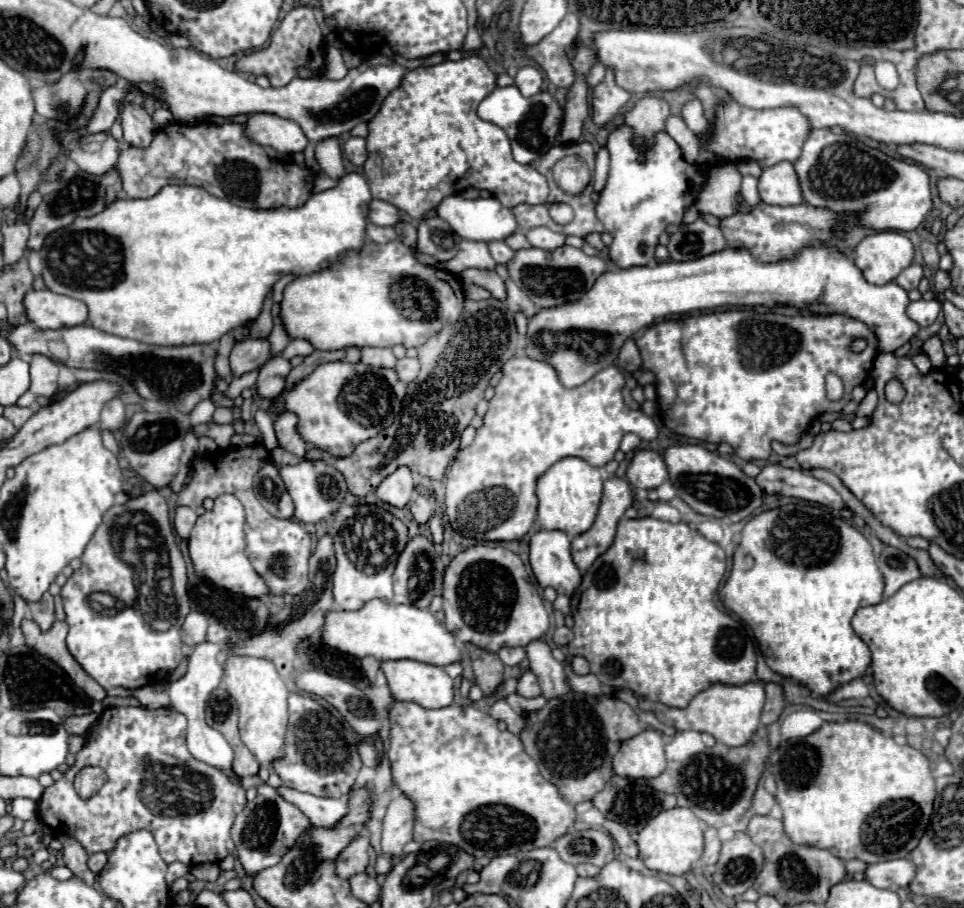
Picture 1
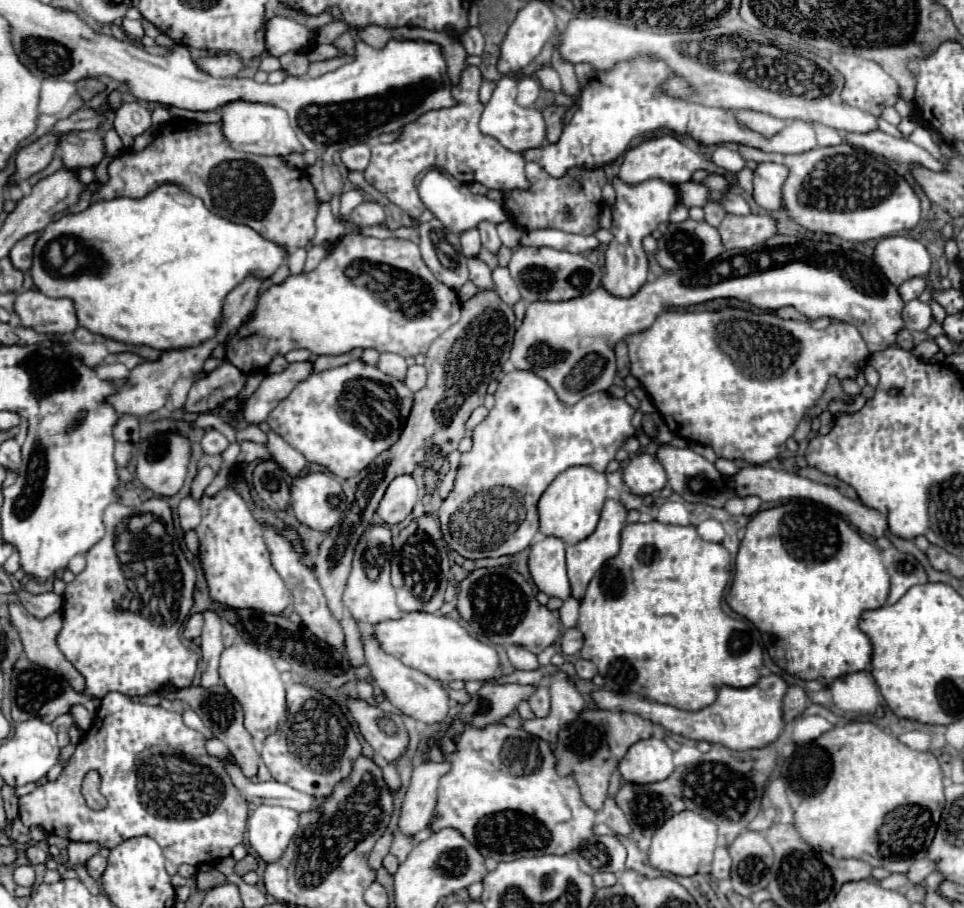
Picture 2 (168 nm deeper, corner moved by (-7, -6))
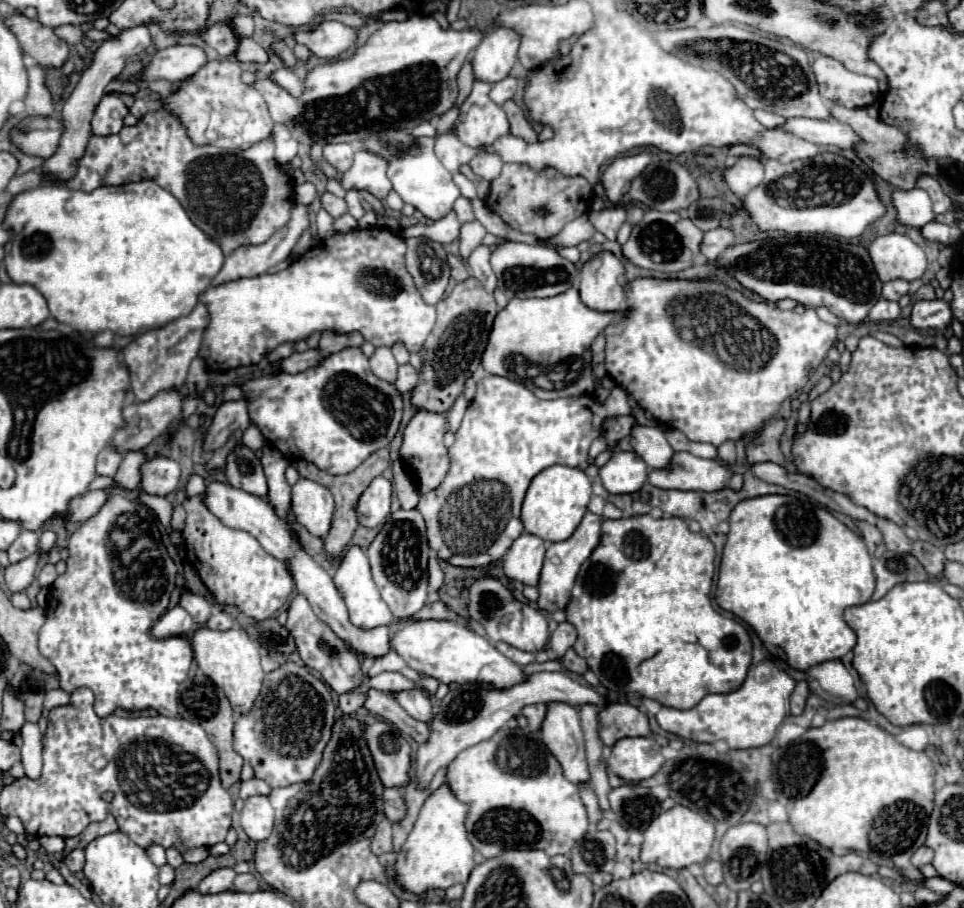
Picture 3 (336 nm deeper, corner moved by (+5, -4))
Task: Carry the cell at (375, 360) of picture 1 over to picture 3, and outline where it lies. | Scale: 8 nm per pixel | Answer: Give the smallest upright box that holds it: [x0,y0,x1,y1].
[369,347,399,383]

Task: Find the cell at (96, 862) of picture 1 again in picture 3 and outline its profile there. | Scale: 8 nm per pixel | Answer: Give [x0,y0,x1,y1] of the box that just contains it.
[63,849,85,873]

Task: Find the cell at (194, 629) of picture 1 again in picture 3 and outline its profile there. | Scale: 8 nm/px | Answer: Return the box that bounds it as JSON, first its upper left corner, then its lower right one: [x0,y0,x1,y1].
[151,607,193,637]

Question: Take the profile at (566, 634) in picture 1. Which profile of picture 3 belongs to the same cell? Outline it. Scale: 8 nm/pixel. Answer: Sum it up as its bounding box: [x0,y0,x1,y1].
[549,623,577,657]

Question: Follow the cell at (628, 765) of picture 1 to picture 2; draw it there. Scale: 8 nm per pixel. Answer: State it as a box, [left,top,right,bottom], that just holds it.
[619,737,673,785]

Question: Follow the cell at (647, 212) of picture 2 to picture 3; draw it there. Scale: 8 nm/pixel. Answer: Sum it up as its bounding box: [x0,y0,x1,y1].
[579,253,625,311]

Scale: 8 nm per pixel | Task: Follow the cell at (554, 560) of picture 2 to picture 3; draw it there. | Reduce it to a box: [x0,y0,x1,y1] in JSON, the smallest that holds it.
[503,533,545,585]

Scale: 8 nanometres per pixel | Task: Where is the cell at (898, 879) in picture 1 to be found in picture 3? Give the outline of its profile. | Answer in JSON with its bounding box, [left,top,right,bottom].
[911,847,933,867]

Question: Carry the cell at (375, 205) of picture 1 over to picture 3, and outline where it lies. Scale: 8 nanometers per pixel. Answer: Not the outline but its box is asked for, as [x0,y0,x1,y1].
[319,191,347,219]

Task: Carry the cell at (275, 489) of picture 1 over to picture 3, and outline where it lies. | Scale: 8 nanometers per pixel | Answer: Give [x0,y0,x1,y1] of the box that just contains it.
[225,445,267,497]

